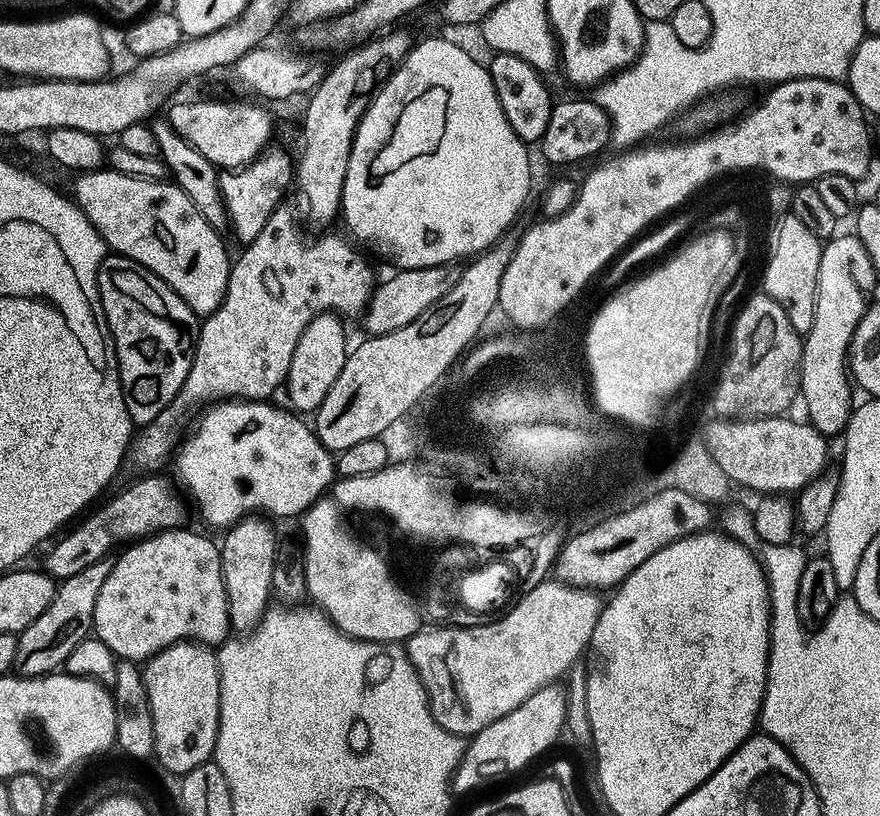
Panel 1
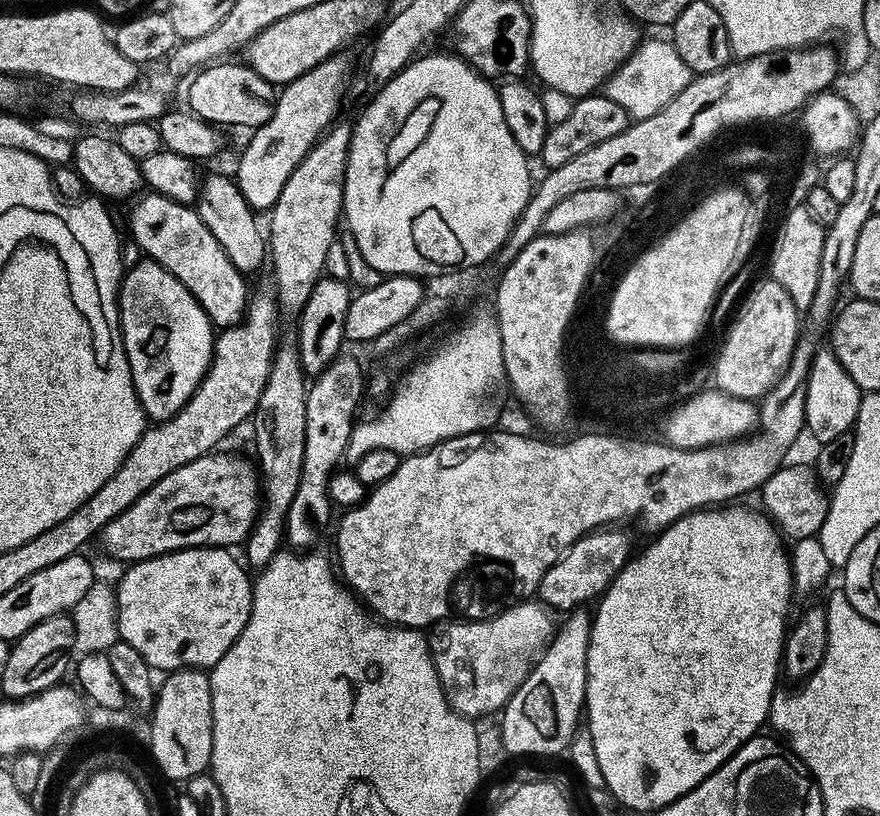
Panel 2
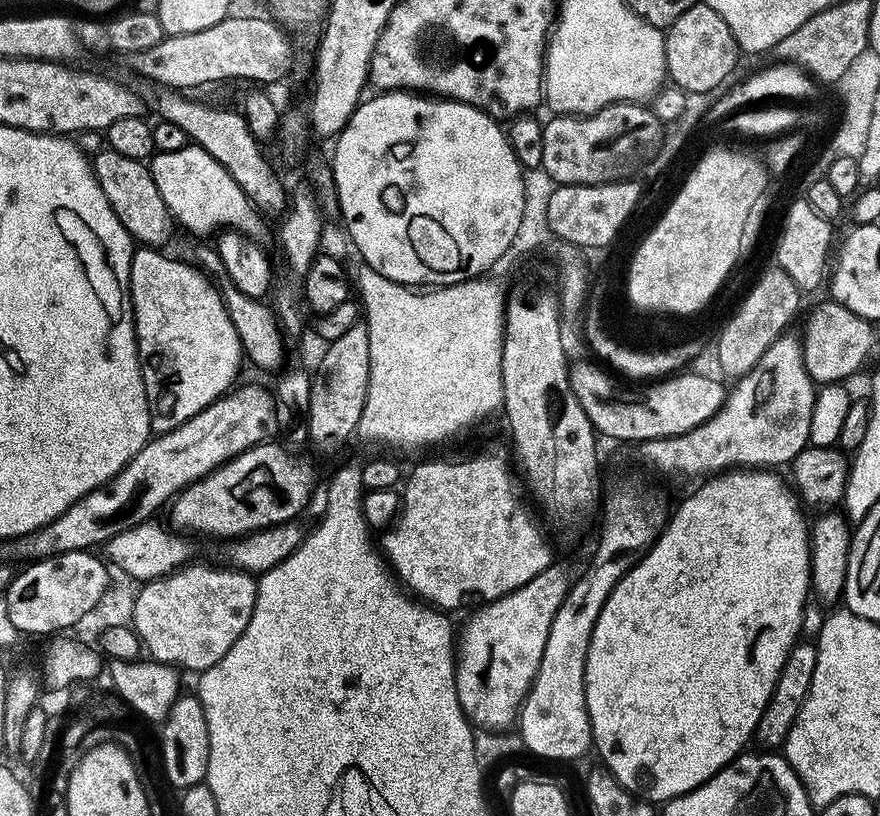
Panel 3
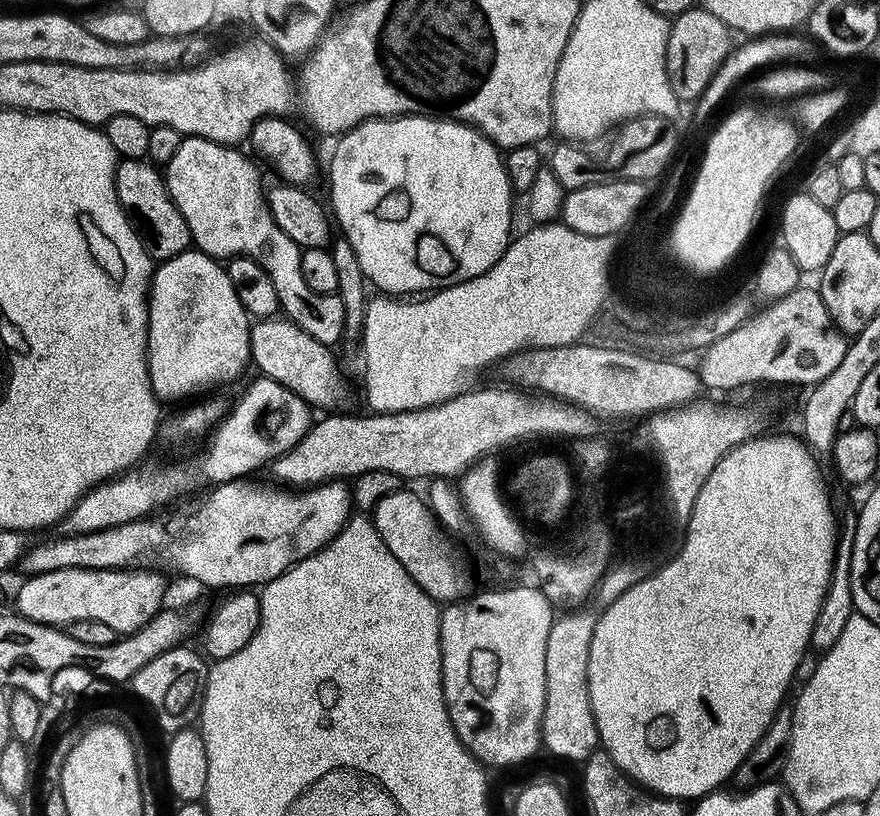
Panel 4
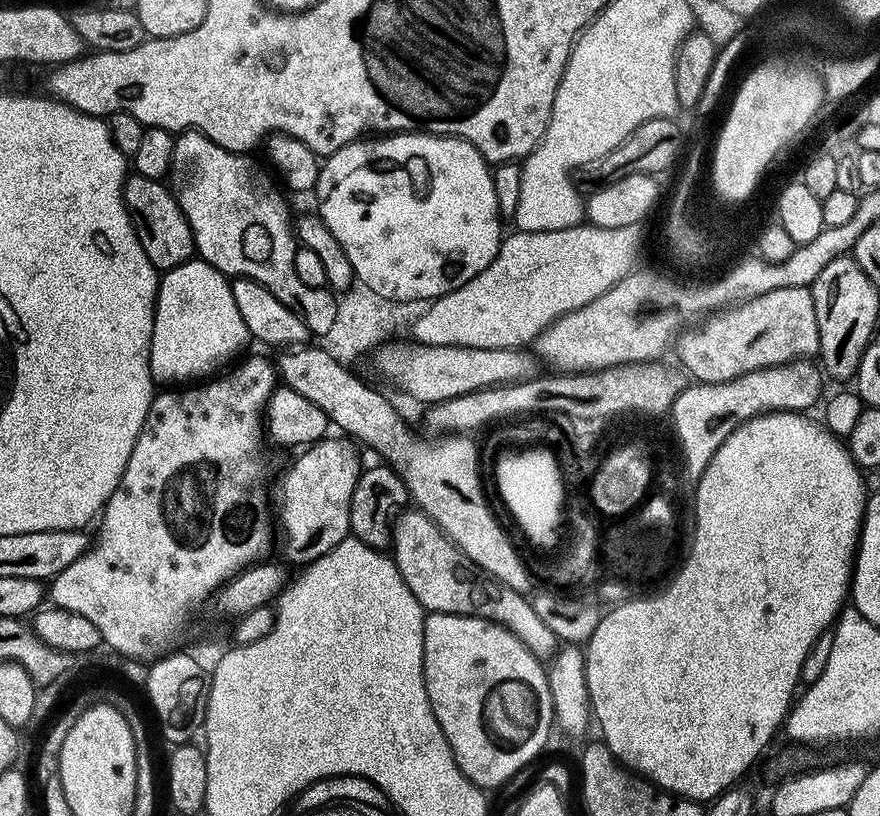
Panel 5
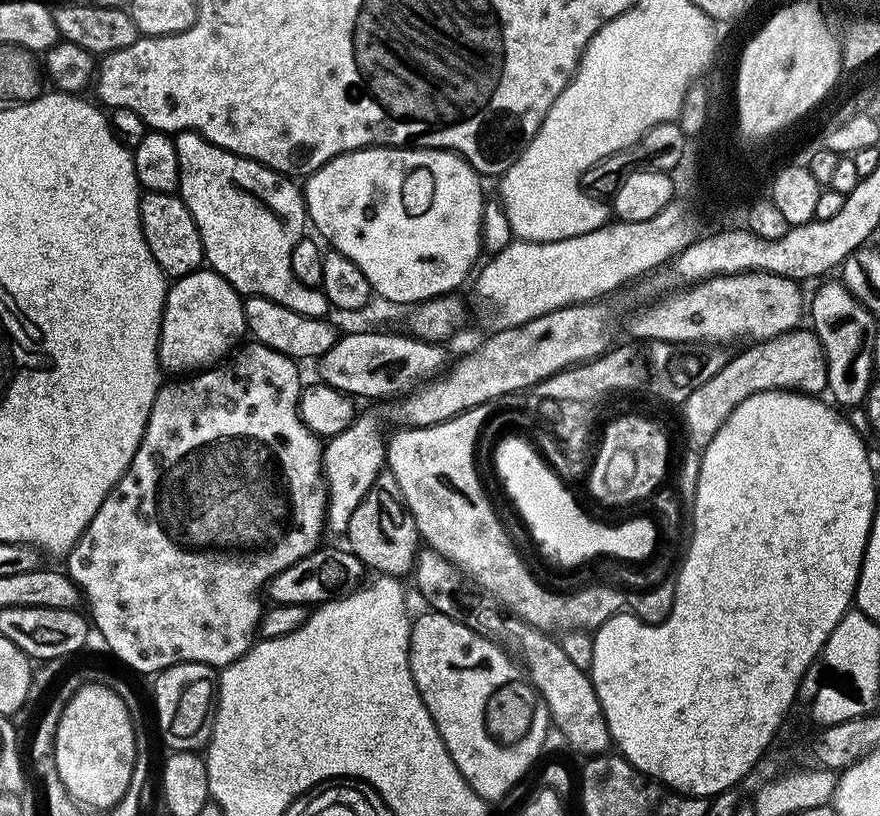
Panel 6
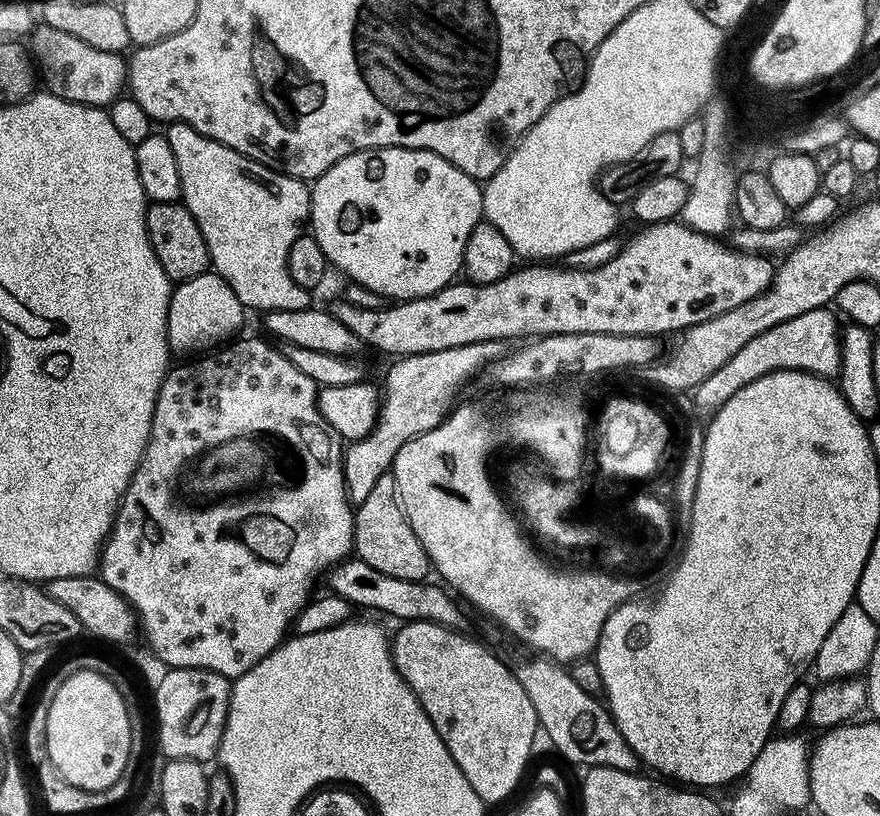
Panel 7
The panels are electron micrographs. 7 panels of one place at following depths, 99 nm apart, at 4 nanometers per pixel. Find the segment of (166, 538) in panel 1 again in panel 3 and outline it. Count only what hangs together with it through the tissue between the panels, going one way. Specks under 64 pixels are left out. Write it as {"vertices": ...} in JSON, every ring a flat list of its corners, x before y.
{"vertices":[[189,562,182,568,160,580,149,580,137,591,134,602,131,627,136,629,140,638,143,651,148,652,157,664,171,664,177,670,189,668,193,674,206,671,214,662,218,662,238,642,242,630,250,622,254,614,254,602,256,601,256,585,258,583,255,575,235,567,211,568,208,564,196,564]]}

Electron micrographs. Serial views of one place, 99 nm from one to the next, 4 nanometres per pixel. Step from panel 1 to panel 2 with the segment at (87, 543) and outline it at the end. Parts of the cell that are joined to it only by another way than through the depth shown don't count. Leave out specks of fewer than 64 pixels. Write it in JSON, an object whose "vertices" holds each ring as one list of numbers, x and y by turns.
{"vertices":[[216,455,199,456,194,462,190,462,186,466,178,466,178,470,174,470,170,474,166,474,166,478,154,482,154,486,150,486,150,490,143,492,132,505,126,510,122,510,122,514,118,514,118,518,114,518,100,531,98,540,99,543,104,543,103,551,116,560,135,562,137,560,149,560,151,556,165,556,167,552,177,552,183,548,227,548,232,550,235,549,235,544,237,546,243,545,247,541,248,535,252,533,252,527,255,526,257,515,262,507,262,484,258,479,257,469,251,459,248,461,243,460,240,456]]}

